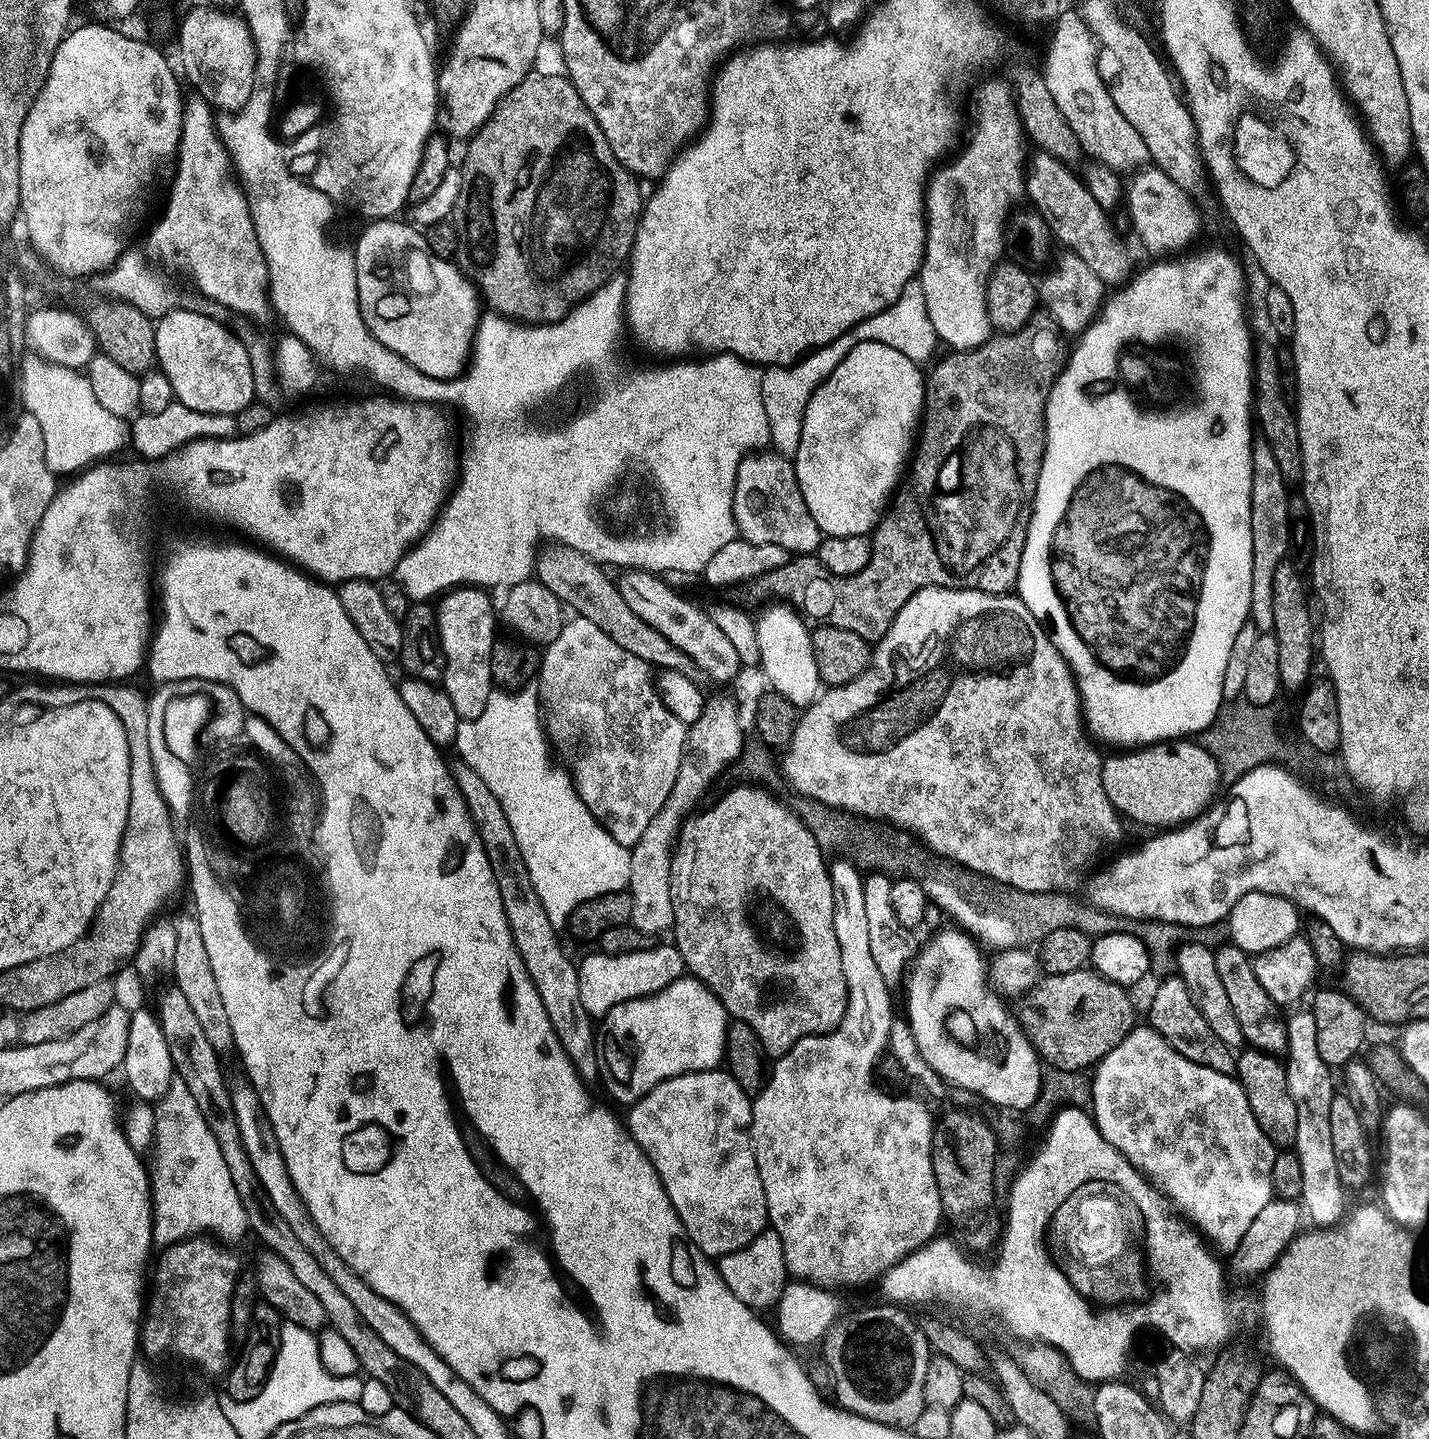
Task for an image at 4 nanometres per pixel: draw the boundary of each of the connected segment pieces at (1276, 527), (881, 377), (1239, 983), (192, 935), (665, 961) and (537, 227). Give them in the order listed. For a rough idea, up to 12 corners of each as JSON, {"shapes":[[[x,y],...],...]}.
{"shapes":[[[1252,441],[1253,561],[1288,556],[1289,483]],[[858,342],[806,406],[794,463],[825,537],[871,533],[926,376]],[[1213,951],[1231,1009],[1251,1047],[1284,1054],[1287,1026],[1248,953]],[[195,915],[175,917],[170,973],[210,1046],[233,1047],[230,1018]],[[675,943],[579,961],[582,1006],[614,1006],[685,975]],[[567,75],[470,137],[501,316],[555,324],[625,267],[641,181]]]}

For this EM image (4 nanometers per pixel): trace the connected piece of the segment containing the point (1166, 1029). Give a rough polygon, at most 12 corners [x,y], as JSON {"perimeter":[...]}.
{"perimeter":[[1179,974],[1152,996],[1147,1023],[1182,1058],[1227,1076],[1233,1049],[1210,1030]]}

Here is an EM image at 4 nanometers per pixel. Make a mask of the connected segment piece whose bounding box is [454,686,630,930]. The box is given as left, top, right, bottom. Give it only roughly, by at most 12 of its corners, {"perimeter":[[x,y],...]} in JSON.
{"perimeter":[[496,690],[455,755],[506,810],[557,930],[630,851],[552,768],[542,701]]}

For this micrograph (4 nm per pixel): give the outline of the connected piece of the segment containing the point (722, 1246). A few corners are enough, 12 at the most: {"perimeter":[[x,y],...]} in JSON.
{"perimeter":[[727,1071],[650,1090],[626,1127],[713,1258],[769,1227],[752,1100]]}

